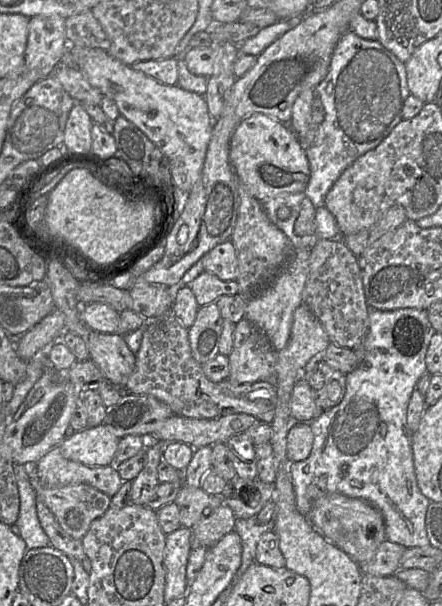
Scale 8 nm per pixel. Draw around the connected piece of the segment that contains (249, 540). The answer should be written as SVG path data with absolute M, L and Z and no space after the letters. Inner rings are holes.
M256 516L249 519L235 519L234 531L238 533L242 544L241 564L235 573L234 582L255 562L256 546L260 537L268 531L273 531L274 521L260 524Z

